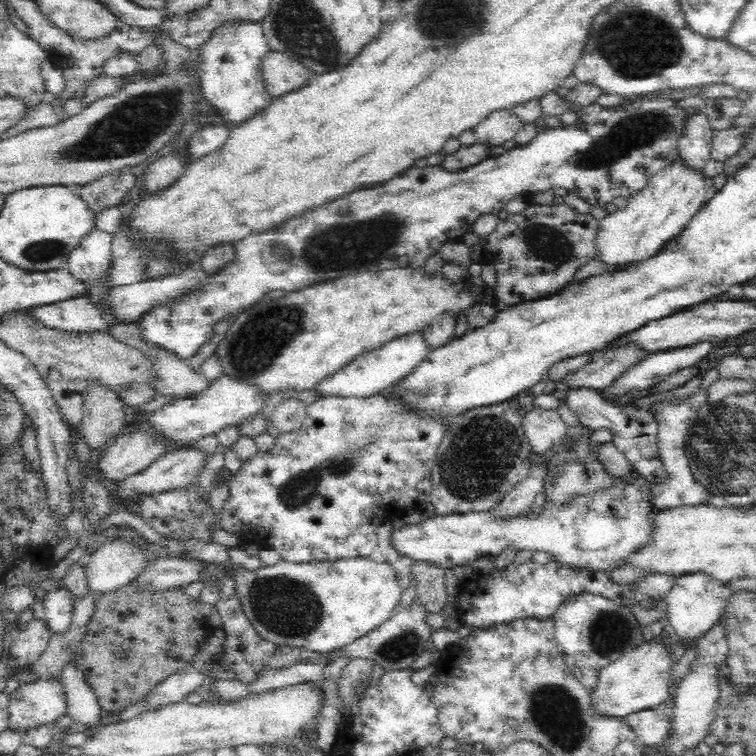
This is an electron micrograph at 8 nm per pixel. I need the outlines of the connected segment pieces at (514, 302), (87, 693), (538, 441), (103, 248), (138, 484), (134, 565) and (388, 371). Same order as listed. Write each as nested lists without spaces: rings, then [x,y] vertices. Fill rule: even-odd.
[[[532,202],[521,213],[500,220],[484,247],[496,269],[496,296],[507,307],[514,307],[564,290],[578,269],[594,258],[598,224],[591,213],[578,213],[566,203],[536,205]]]
[[[73,661],[66,664],[64,674],[64,690],[67,698],[67,714],[72,720],[81,722],[85,726],[97,726],[103,721],[101,708],[96,695],[85,685],[81,672],[77,670]]]
[[[537,406],[525,414],[522,427],[534,456],[545,454],[554,445],[560,444],[568,430],[556,409]]]
[[[94,227],[87,232],[68,255],[66,268],[76,278],[96,285],[109,267],[112,234]]]
[[[192,446],[175,447],[166,452],[166,454],[163,454],[158,460],[154,460],[146,470],[118,481],[115,497],[128,502],[134,500],[138,494],[155,493],[185,487],[202,472],[206,460],[208,460],[208,452],[204,452],[204,450],[198,450]]]
[[[119,538],[104,544],[84,564],[87,593],[101,597],[106,592],[126,586],[142,572],[146,561],[148,559],[143,558],[137,548],[127,542],[120,542]]]
[[[420,333],[410,334],[407,337],[399,337],[391,342],[383,344],[376,350],[358,354],[347,366],[336,370],[334,374],[323,378],[314,387],[320,396],[327,397],[369,397],[388,389],[392,389],[402,378],[406,378],[420,362],[423,362],[430,348],[424,343]]]

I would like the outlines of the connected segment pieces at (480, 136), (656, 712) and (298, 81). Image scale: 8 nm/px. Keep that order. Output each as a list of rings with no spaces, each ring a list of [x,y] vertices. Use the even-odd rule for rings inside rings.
[[[504,109],[489,114],[474,126],[473,132],[477,138],[476,142],[489,147],[500,146],[506,140],[512,140],[522,125],[522,122],[511,114],[510,109]]]
[[[662,709],[641,710],[627,714],[625,719],[644,746],[659,745],[667,736],[669,723]]]
[[[272,50],[262,59],[261,69],[266,91],[271,98],[299,90],[315,76],[300,62]]]

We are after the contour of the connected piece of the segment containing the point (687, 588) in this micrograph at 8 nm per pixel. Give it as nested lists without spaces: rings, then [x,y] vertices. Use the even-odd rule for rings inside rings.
[[[702,572],[674,579],[666,590],[665,616],[676,634],[683,639],[697,639],[721,617],[726,606],[726,584]]]

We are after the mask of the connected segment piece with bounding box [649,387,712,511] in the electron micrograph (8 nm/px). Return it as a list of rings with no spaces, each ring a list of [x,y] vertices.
[[[704,388],[694,390],[690,396],[680,400],[668,400],[652,404],[649,411],[657,422],[659,457],[667,474],[659,483],[651,483],[649,500],[656,511],[681,506],[698,506],[712,502],[712,493],[694,479],[686,454],[686,430],[690,427],[695,413],[702,405],[708,404],[708,391]]]

